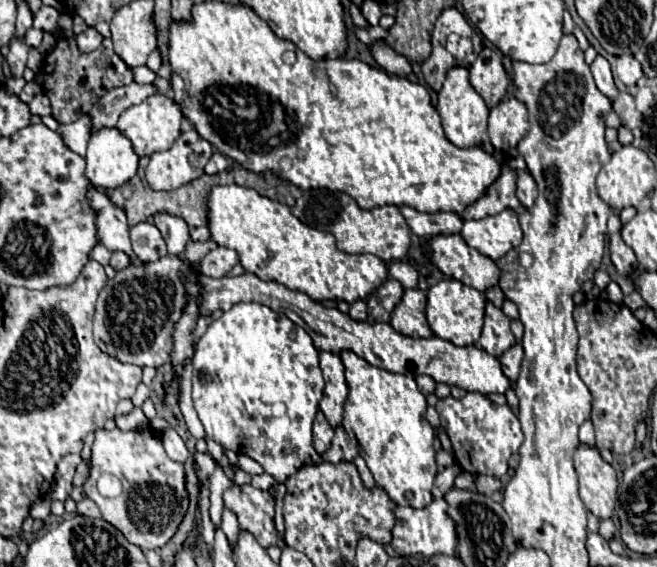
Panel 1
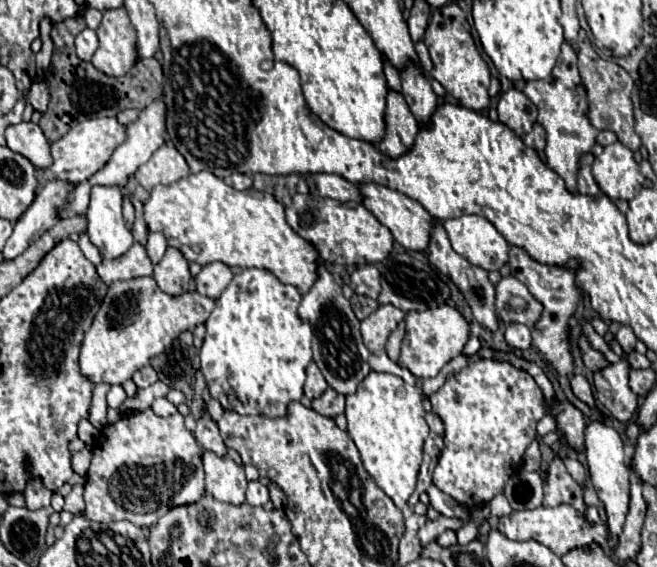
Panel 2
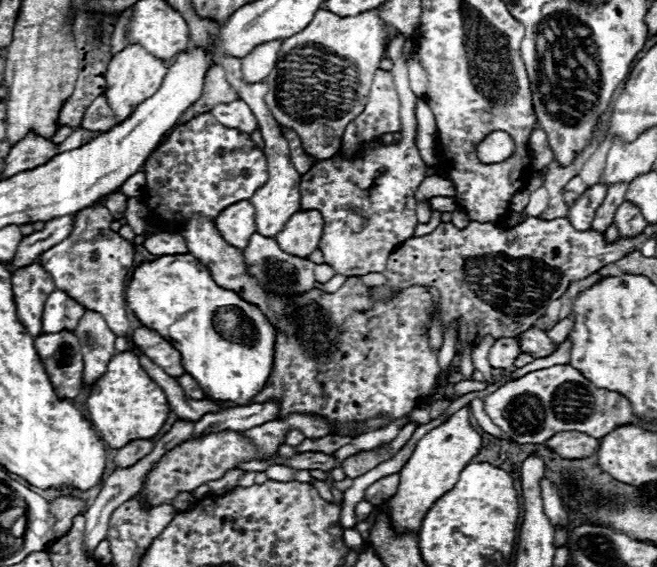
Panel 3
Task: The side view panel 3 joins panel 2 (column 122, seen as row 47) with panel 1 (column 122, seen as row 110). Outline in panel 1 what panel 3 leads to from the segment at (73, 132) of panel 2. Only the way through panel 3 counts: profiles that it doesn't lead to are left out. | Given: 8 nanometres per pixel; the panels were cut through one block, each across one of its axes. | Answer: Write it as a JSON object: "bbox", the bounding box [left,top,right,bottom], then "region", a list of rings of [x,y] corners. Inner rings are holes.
{"bbox":[116,94,182,156],"region":[[[154,94],[146,98],[142,104],[130,106],[126,112],[122,112],[116,128],[132,142],[134,152],[138,156],[150,156],[154,152],[164,152],[174,144],[174,140],[180,136],[182,118],[182,108],[178,108],[178,104],[174,104],[172,98],[164,94]]]}

